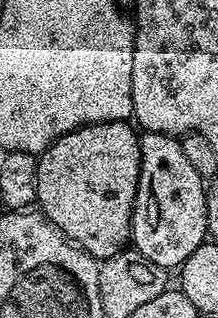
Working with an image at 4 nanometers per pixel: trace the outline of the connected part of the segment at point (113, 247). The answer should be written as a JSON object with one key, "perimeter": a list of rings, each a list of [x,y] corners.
{"perimeter":[[[124,121],[80,126],[51,143],[37,160],[39,188],[36,205],[45,217],[65,233],[70,242],[76,242],[82,250],[98,260],[115,256],[131,242],[133,205],[141,171],[141,139],[138,131],[129,125],[128,121]]]}

